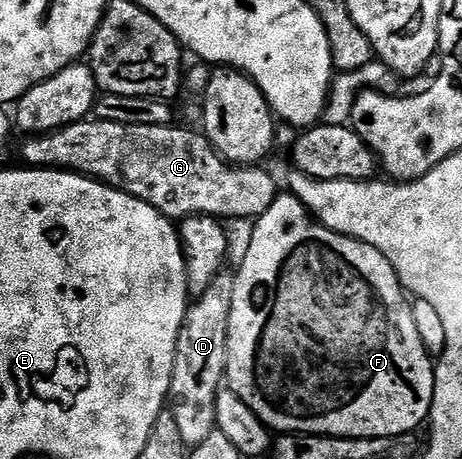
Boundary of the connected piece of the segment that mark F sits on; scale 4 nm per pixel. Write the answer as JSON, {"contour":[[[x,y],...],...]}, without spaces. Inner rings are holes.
{"contour":[[[279,194],[275,202],[262,216],[256,217],[253,237],[245,248],[245,257],[241,260],[241,269],[236,269],[231,298],[231,322],[227,338],[227,366],[225,375],[228,388],[246,404],[252,412],[278,433],[310,432],[313,436],[346,436],[347,438],[367,438],[368,440],[389,440],[393,436],[405,436],[429,419],[431,398],[435,390],[434,357],[429,355],[419,339],[419,329],[415,327],[415,314],[410,297],[401,287],[399,278],[375,250],[350,236],[332,232],[318,224],[309,212],[292,194]]]}

